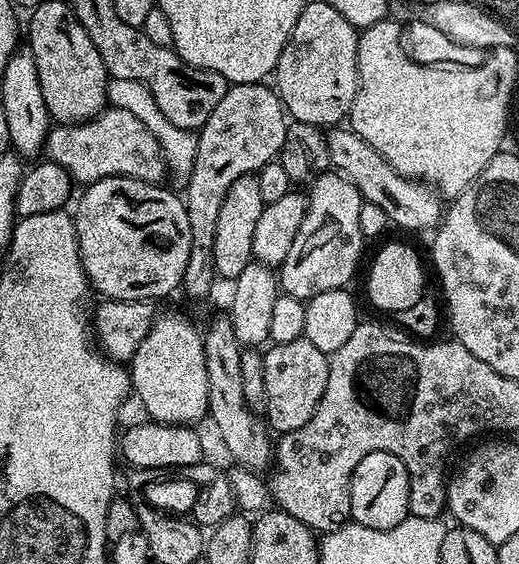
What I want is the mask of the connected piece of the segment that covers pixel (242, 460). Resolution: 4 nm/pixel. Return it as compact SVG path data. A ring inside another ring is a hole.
M230 317L215 318L202 331L205 348L205 376L209 376L209 422L215 425L223 446L235 457L234 461L247 470L263 472L273 462L273 438L264 419L245 404L245 388L241 372L243 345L237 340ZM271 437L271 438L270 438ZM267 466L267 467L266 467Z

